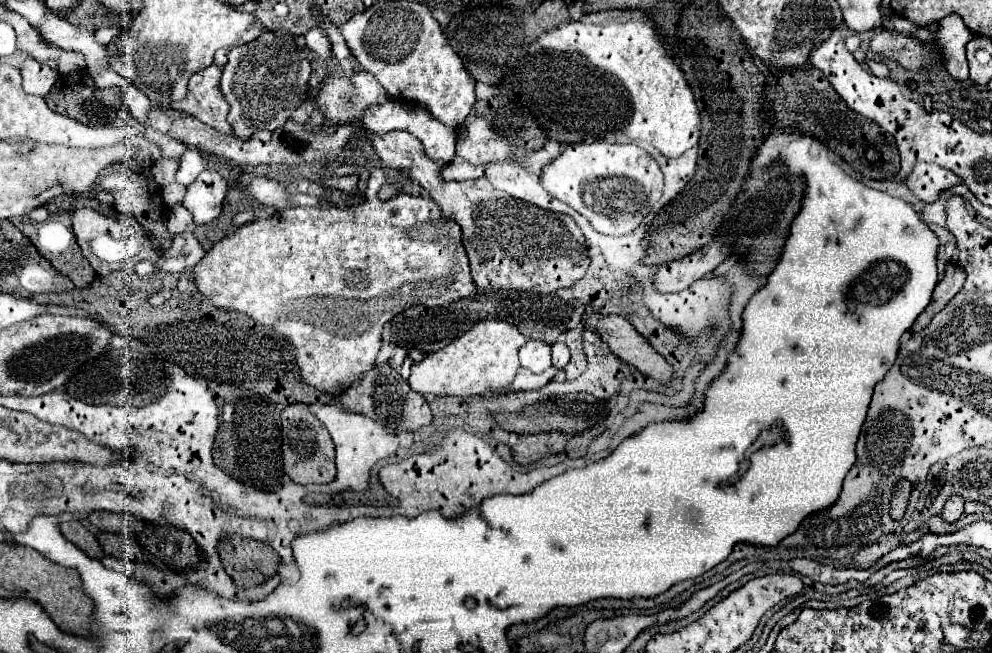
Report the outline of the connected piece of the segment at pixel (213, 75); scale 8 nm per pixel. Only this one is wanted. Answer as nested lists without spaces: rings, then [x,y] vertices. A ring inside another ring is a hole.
[[[212,63],[202,73],[190,77],[188,97],[184,101],[172,103],[170,107],[182,113],[190,113],[198,121],[214,127],[224,135],[232,135],[230,123],[226,121],[230,105],[220,93],[220,77],[222,77],[222,67]]]

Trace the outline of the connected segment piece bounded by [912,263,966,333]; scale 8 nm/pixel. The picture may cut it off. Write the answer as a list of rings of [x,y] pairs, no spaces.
[[[948,263],[946,273],[944,273],[944,279],[936,285],[928,309],[924,309],[924,313],[916,319],[916,325],[912,327],[914,333],[916,333],[916,331],[922,331],[922,329],[932,321],[932,317],[934,317],[936,313],[940,313],[940,309],[962,289],[964,279],[966,279],[964,269],[958,267],[958,265],[954,265],[954,263]]]

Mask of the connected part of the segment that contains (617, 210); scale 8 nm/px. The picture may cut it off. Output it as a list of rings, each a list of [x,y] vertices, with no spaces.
[[[576,143],[568,145],[540,177],[544,189],[564,201],[604,235],[628,235],[644,219],[644,207],[652,207],[662,195],[662,171],[658,163],[632,143]]]

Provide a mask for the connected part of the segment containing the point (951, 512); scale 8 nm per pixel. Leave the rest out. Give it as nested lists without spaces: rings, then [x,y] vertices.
[[[952,495],[952,499],[948,499],[944,511],[942,511],[942,519],[948,523],[954,523],[956,519],[960,519],[964,513],[964,499],[958,495]]]

